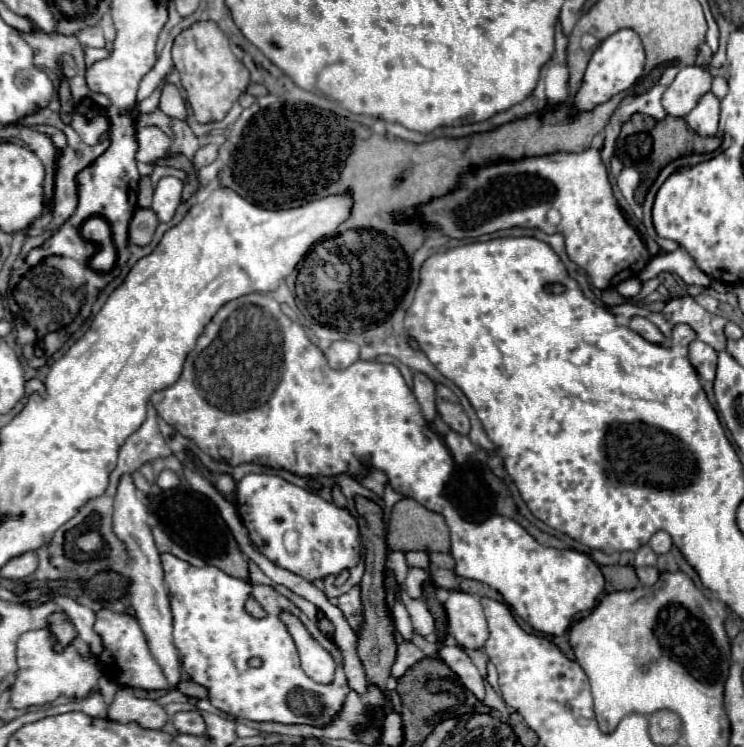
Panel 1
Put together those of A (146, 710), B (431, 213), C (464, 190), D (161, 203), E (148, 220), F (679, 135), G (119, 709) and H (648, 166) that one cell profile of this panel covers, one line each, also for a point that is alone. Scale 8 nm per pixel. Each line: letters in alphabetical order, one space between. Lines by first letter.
A G
B C
D
E
F H

